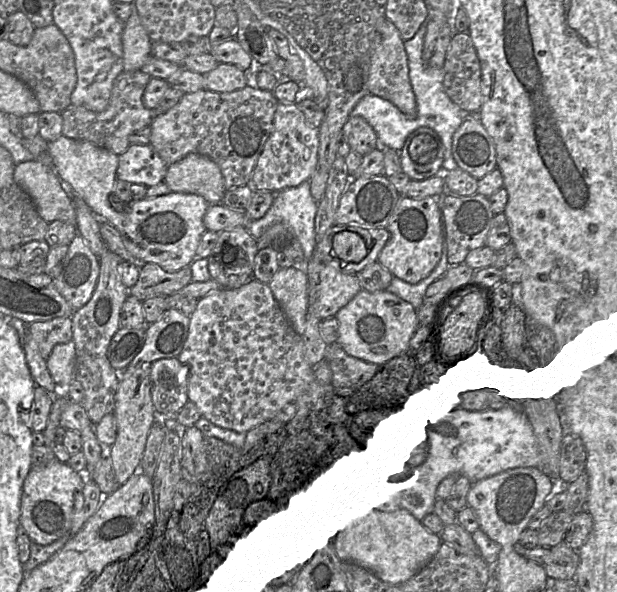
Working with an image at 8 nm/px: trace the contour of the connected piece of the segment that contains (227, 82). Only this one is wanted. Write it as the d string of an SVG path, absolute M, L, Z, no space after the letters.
M219 63L212 71L204 74L204 88L214 92L233 92L243 89L251 81L249 73L232 64Z

